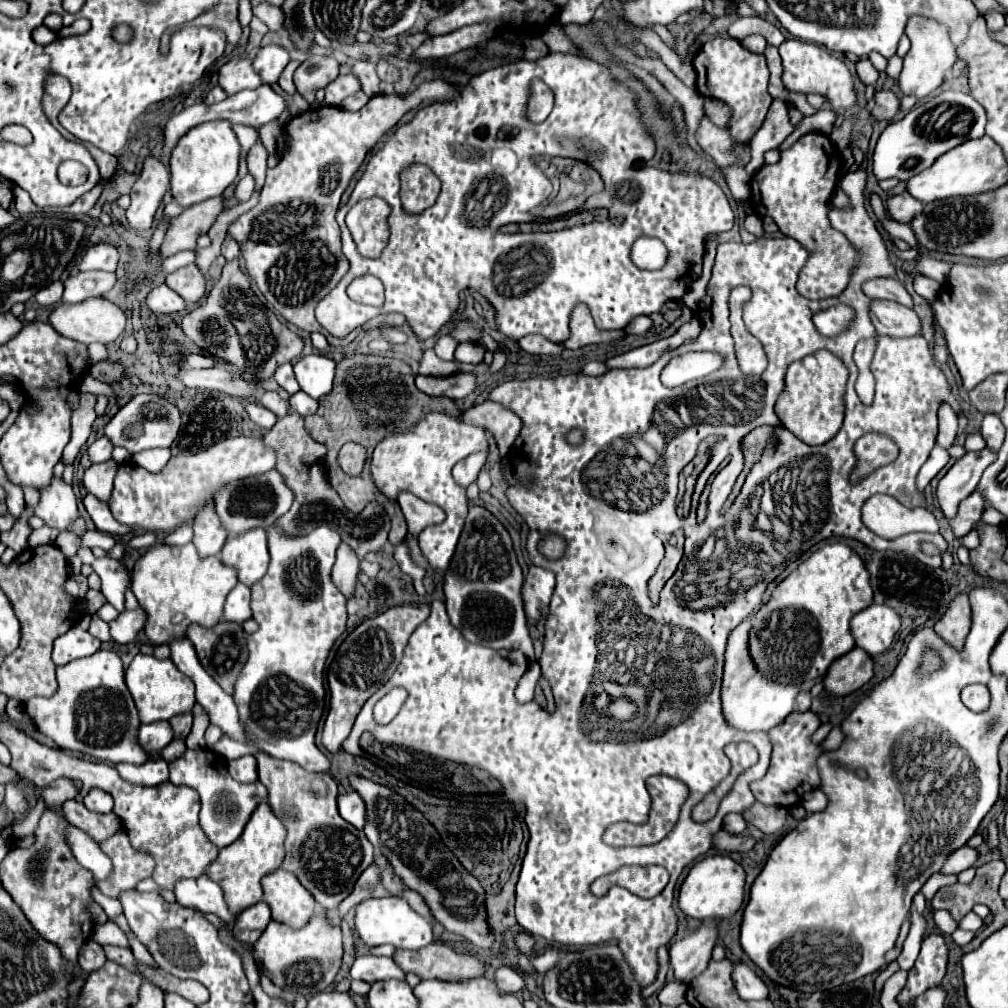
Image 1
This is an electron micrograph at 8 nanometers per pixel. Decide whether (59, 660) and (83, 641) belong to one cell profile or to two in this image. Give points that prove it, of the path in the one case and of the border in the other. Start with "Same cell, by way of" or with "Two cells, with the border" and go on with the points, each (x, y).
Same cell, by way of (71, 648)

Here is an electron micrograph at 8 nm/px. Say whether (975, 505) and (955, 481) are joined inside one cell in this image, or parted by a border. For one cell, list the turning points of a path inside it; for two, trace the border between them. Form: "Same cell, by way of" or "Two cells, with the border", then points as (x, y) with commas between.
Two cells, with the border (949, 521), (952, 521), (957, 516), (958, 508), (959, 505), (962, 503), (962, 500), (967, 500), (968, 496), (970, 496), (972, 492), (976, 491)

